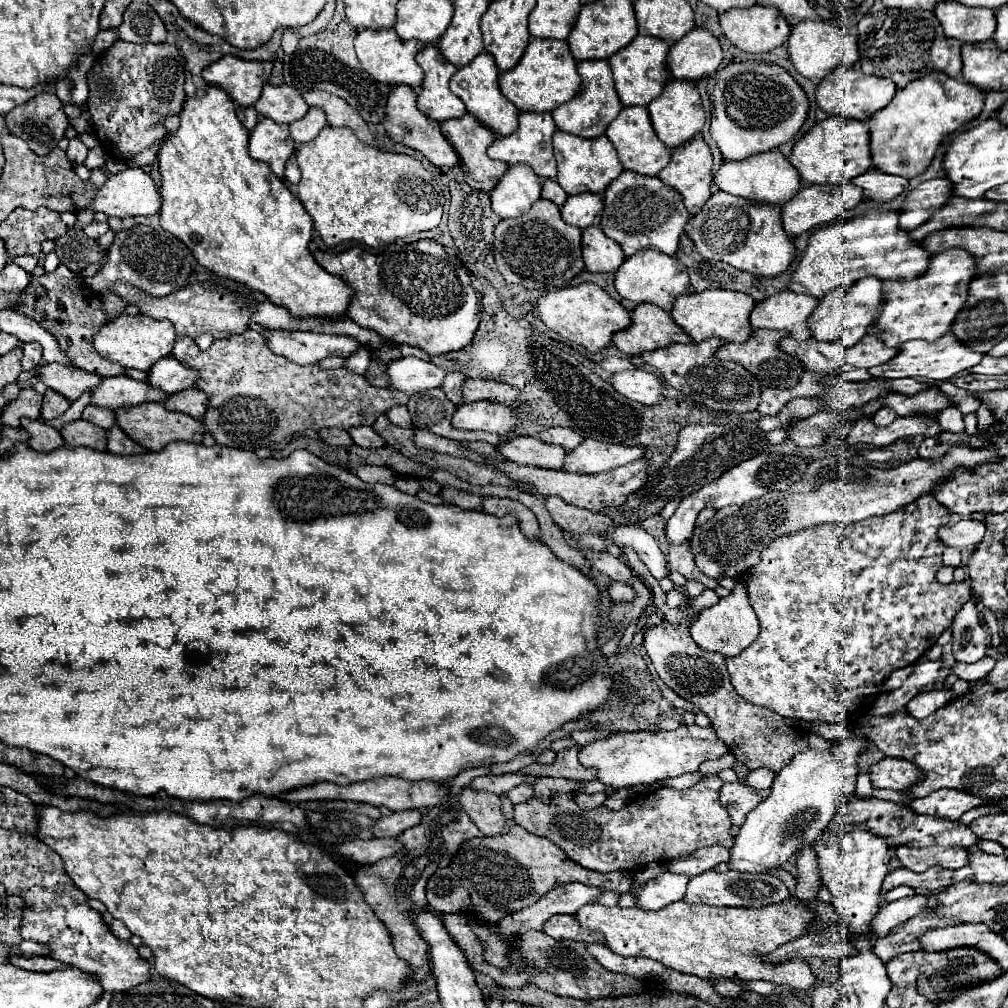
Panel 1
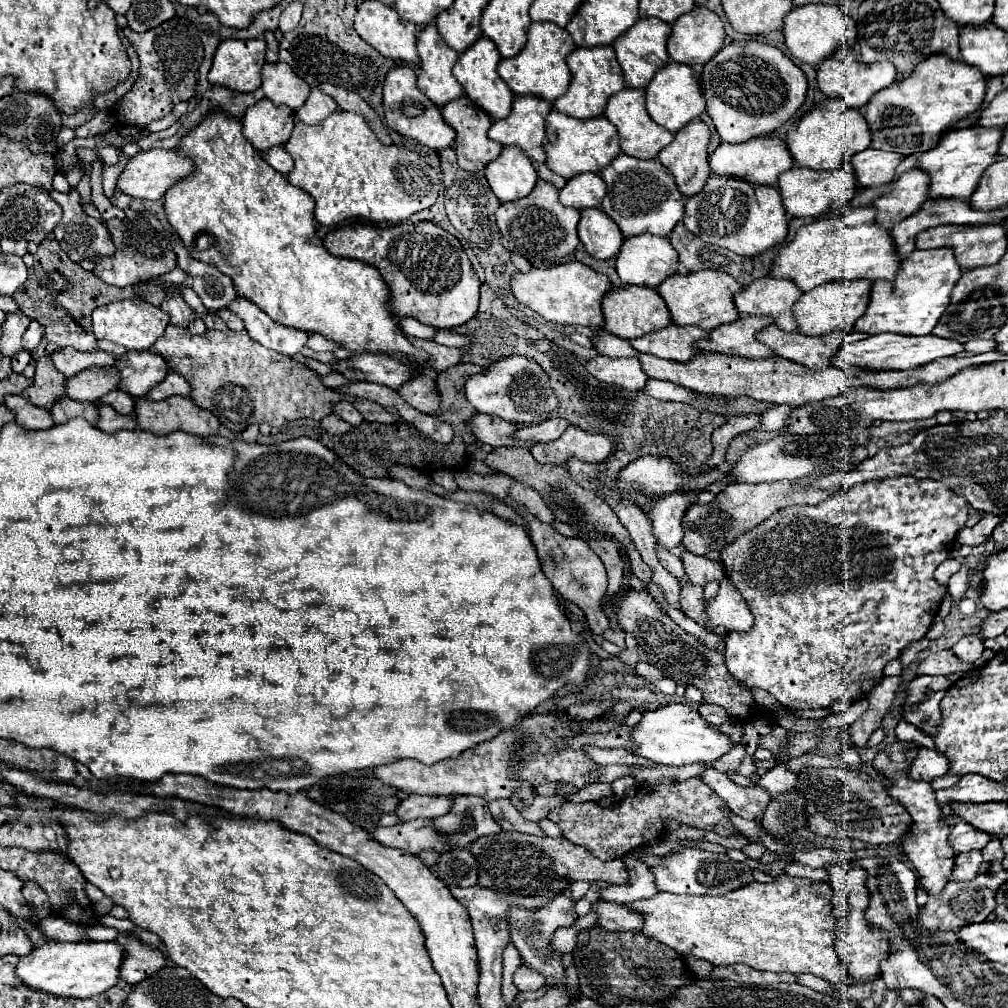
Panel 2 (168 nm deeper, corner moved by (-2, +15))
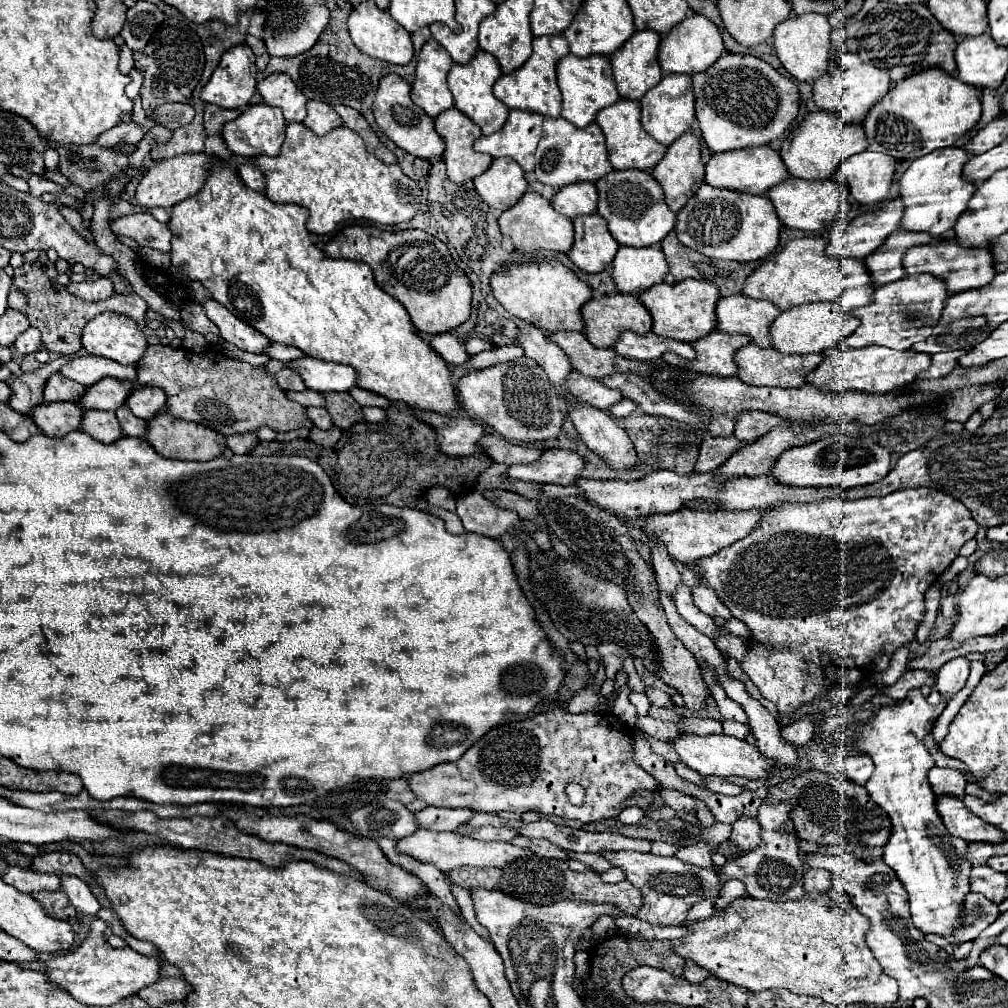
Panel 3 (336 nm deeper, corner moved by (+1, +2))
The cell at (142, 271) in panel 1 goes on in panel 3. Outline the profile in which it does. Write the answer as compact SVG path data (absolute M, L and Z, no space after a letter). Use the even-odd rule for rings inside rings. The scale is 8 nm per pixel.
M97 278L97 280L85 280L85 282L69 282L67 290L87 302L97 302L97 300L105 300L109 296L113 296L113 284L109 278Z

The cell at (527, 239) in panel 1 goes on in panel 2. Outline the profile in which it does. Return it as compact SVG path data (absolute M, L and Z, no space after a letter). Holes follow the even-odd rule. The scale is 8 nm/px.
M538 179L536 187L528 197L500 205L500 209L496 211L496 225L502 233L502 243L508 251L524 255L534 267L548 267L580 247L576 233L578 217L578 209L566 207L558 201L558 191L554 185L548 185L546 181Z

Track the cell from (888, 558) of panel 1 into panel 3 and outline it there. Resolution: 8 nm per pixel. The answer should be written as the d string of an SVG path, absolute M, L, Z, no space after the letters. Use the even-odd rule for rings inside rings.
M905 488L883 498L861 498L861 500L831 498L831 500L799 504L799 506L783 504L783 506L767 508L761 524L757 524L757 528L753 528L751 534L747 534L743 540L735 542L733 546L723 548L719 554L713 554L711 558L697 560L697 566L703 572L707 584L717 592L719 600L731 610L731 614L749 626L747 654L739 662L741 670L753 680L753 684L759 688L763 698L767 698L777 706L779 714L793 716L801 706L805 706L807 702L811 704L819 696L825 696L835 686L861 684L871 674L871 666L877 656L881 654L893 656L897 648L915 640L917 626L925 616L925 602L923 602L925 592L933 582L937 582L943 570L959 556L959 548L967 540L975 538L977 528L979 524L971 518L969 510L959 500L931 488Z

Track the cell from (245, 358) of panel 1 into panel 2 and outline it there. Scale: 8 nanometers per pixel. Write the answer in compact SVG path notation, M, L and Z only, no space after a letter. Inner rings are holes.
M168 325L164 335L152 345L152 351L160 353L160 357L166 359L168 367L190 383L192 387L190 399L198 407L212 411L218 417L218 421L234 433L242 433L252 423L268 423L272 427L280 427L286 421L296 421L304 417L320 421L322 417L332 413L330 409L332 403L340 399L354 401L352 395L340 395L334 389L324 387L320 375L310 371L306 365L292 361L288 355L266 349L264 345L252 341L244 331L238 333L228 329L228 331L206 331L204 335L190 335L190 331L184 327Z

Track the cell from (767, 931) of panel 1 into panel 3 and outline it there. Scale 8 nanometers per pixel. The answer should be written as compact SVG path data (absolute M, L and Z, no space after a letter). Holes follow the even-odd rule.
M813 892L805 894L799 900L789 902L771 902L771 900L755 900L751 896L741 896L733 900L727 908L715 910L711 918L697 920L685 924L689 930L687 936L671 942L675 954L685 960L693 960L697 966L707 968L713 976L731 982L735 986L761 992L761 990L777 990L787 988L795 994L817 996L835 1006L849 1004L891 1004L897 1000L897 980L887 976L879 962L873 958L869 946L865 944L865 932L869 928L869 920L859 914L859 910L849 906L839 906L831 896Z

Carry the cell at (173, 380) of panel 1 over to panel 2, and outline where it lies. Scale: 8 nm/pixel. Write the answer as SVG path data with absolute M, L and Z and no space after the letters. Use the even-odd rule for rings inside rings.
M126 351L114 367L120 373L120 391L132 397L144 397L152 385L166 377L166 361L152 351Z

